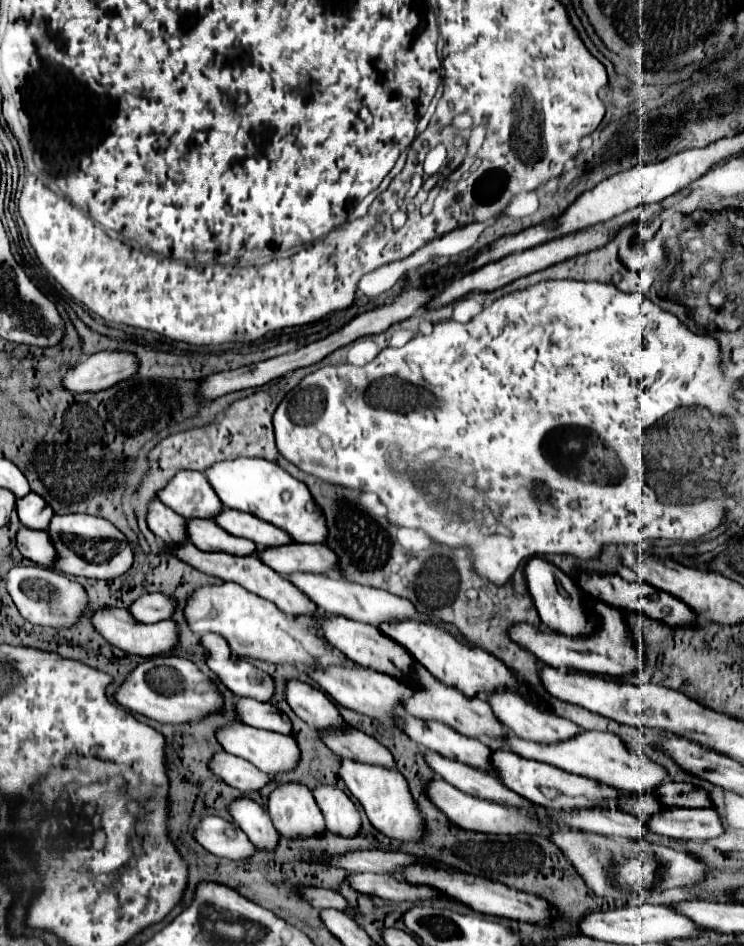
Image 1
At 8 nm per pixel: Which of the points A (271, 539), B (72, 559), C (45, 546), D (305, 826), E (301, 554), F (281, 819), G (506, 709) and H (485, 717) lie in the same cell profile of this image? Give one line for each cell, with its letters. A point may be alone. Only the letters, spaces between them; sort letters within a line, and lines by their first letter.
A
B
C
D F
E
G
H

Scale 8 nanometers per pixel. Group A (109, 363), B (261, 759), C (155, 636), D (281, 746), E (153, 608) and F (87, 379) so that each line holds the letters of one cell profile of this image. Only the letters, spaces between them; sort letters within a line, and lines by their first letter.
A F
B D
C
E

